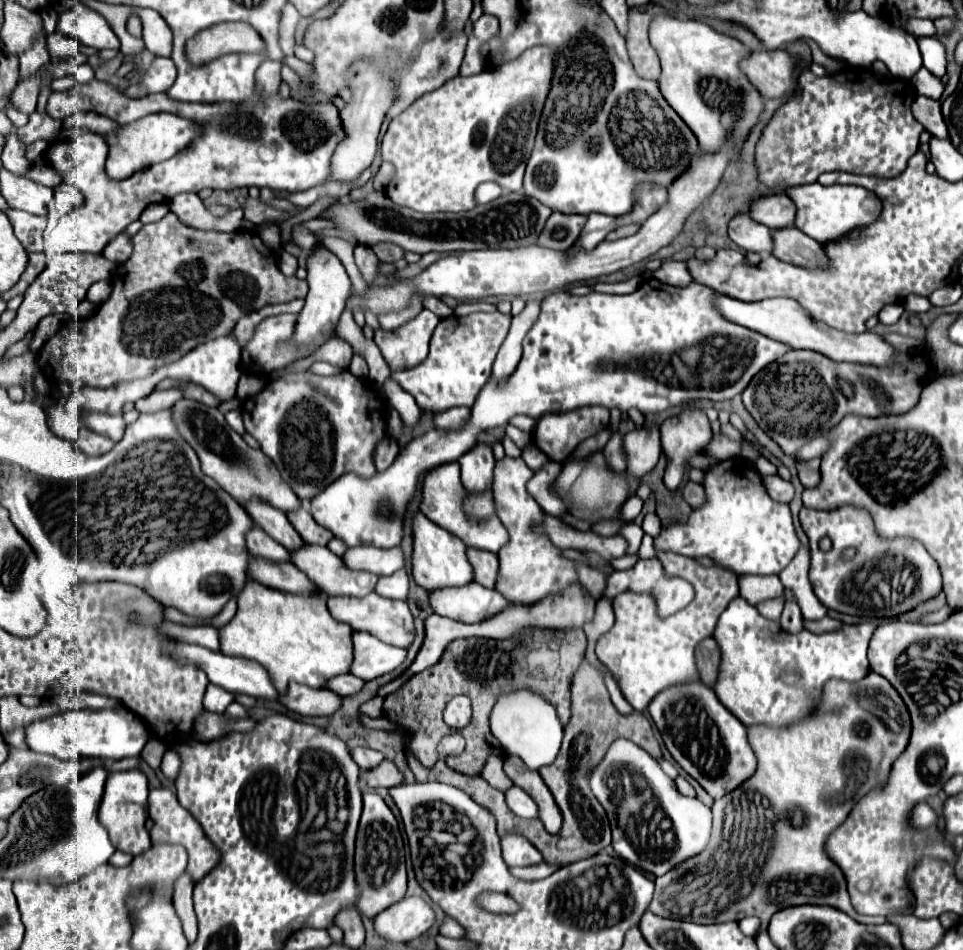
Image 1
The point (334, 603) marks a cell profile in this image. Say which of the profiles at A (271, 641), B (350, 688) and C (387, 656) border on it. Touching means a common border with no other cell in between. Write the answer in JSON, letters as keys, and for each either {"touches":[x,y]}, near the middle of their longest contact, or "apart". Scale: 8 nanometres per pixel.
{"A":{"touches":[335,618]},"B":"apart","C":{"touches":[380,638]}}

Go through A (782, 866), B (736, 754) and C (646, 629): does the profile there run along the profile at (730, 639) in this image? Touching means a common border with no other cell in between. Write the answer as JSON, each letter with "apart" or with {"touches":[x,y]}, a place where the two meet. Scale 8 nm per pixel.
{"A":{"touches":[814,712]},"B":{"touches":[727,709]},"C":{"touches":[722,612]}}

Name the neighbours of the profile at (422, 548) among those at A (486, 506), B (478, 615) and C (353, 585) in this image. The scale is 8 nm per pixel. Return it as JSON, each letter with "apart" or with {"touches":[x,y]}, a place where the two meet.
{"A":"apart","B":{"touches":[452,587]},"C":"apart"}

